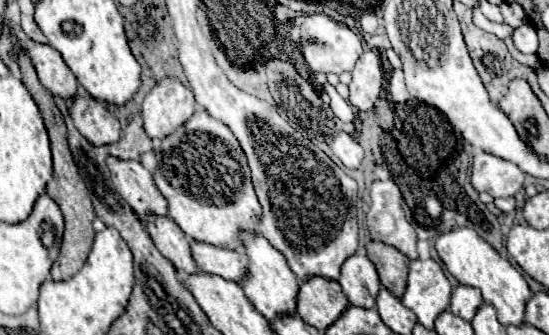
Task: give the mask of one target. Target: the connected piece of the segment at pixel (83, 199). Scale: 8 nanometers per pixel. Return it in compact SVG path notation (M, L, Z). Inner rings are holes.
M25 50L17 52L17 64L21 68L21 82L27 86L27 90L31 92L35 104L41 110L41 116L45 120L47 132L49 132L49 140L51 140L51 152L53 152L53 180L47 184L47 194L59 204L63 216L65 216L65 236L63 236L63 244L61 244L61 254L57 258L57 262L51 268L53 280L69 280L75 272L81 270L81 266L85 264L85 258L91 250L93 238L95 238L95 230L93 230L93 220L95 220L95 210L87 192L87 186L83 182L83 178L79 176L77 164L73 162L69 144L67 144L67 128L63 122L63 114L59 112L59 108L53 102L53 94L39 82L35 66L31 64L31 58Z

